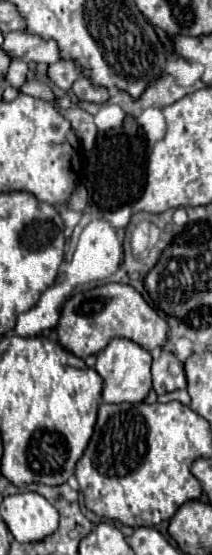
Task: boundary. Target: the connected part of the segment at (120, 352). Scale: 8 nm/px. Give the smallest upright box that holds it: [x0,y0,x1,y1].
[96,338,152,404]

